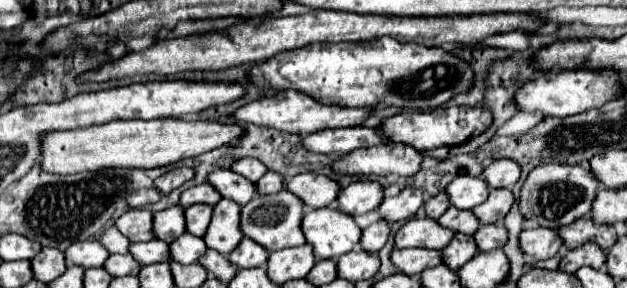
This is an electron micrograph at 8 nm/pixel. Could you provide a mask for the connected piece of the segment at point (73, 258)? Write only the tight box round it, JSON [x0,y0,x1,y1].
[64,240,108,268]

